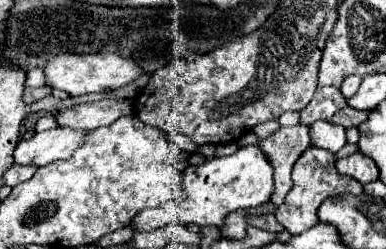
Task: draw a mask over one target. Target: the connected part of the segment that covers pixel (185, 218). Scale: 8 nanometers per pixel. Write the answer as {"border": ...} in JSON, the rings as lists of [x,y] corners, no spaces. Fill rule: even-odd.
{"border":[[[249,145],[249,147],[241,147],[233,155],[207,159],[199,167],[197,165],[189,165],[185,169],[185,173],[183,173],[183,191],[175,199],[171,199],[171,201],[167,201],[167,203],[155,207],[155,209],[141,211],[139,215],[135,215],[131,225],[133,225],[135,231],[145,231],[145,233],[147,231],[155,231],[155,229],[159,229],[163,225],[169,225],[169,223],[181,223],[181,225],[195,223],[199,227],[221,227],[227,213],[233,213],[237,209],[259,207],[259,205],[269,201],[271,191],[273,191],[273,167],[271,167],[269,159],[263,155],[263,151],[257,145]]]}

